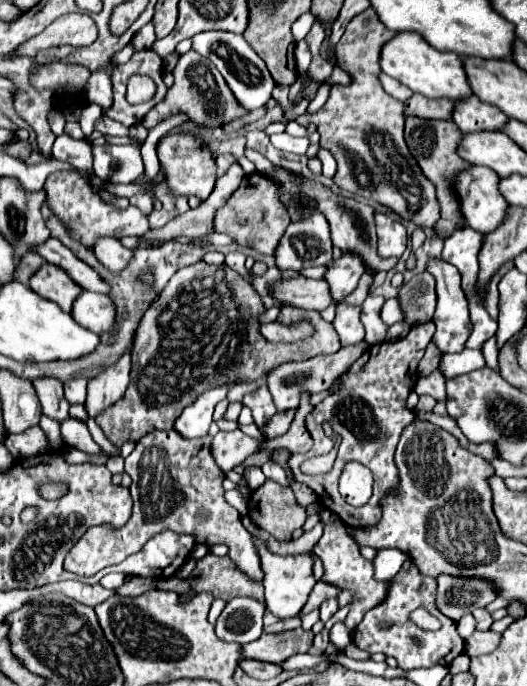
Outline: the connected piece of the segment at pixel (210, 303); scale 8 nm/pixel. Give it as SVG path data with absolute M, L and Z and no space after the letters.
M197 262L191 266L185 266L177 270L177 274L169 280L165 290L159 294L159 298L149 306L149 310L143 314L139 330L135 332L135 342L131 350L131 382L125 392L125 396L115 404L113 408L107 408L101 416L97 416L97 424L105 432L105 436L119 448L123 442L137 444L145 434L151 430L169 430L173 428L173 420L181 414L181 408L189 406L195 400L195 394L201 396L201 392L207 392L209 388L225 386L225 384L241 384L259 380L261 376L269 374L277 366L285 362L301 362L309 360L319 354L335 354L341 346L337 340L337 334L333 332L333 326L325 322L317 310L305 310L297 306L285 306L281 308L281 316L277 318L279 324L297 324L301 320L313 324L313 334L297 340L297 342L271 342L261 334L259 314L263 314L267 308L261 302L261 296L255 292L253 286L249 286L235 270L229 266L207 266L205 262Z

